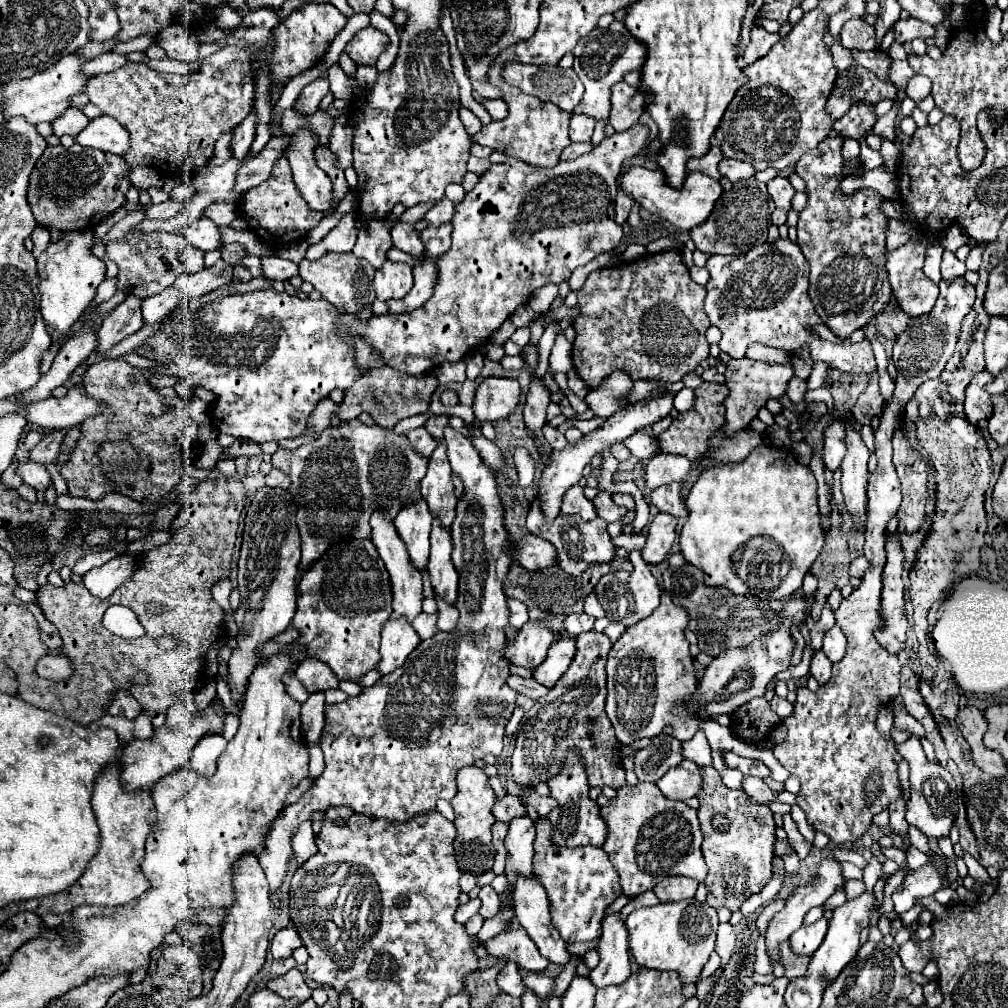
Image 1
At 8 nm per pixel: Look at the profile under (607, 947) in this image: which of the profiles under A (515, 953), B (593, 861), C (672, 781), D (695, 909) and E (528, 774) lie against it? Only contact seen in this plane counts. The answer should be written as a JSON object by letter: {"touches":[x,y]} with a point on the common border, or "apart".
{"A":"apart","B":{"touches":[600,928]},"C":"apart","D":{"touches":[628,938]},"E":"apart"}

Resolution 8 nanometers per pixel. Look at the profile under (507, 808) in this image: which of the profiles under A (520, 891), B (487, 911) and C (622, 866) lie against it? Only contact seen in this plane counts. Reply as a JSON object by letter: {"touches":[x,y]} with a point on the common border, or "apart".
{"A":"apart","B":"apart","C":"apart"}

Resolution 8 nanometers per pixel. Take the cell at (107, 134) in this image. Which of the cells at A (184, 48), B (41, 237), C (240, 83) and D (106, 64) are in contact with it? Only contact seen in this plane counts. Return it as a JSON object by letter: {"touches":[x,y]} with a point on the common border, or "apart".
{"A":"apart","B":"apart","C":{"touches":[124,127]},"D":"apart"}

